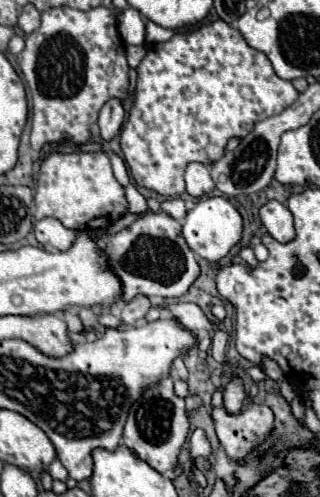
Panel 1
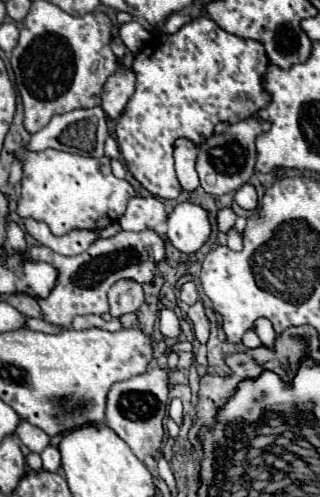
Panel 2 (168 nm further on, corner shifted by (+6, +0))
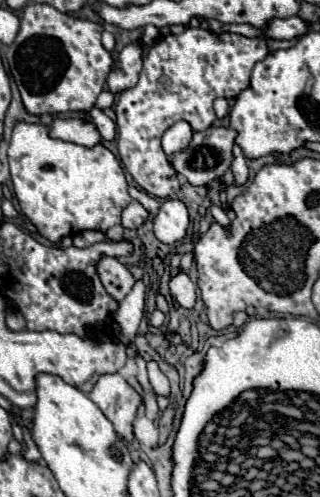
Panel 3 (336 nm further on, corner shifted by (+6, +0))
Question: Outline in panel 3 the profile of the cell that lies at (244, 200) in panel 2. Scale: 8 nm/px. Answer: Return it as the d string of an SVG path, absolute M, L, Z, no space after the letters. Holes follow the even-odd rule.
M234 145L234 165L232 165L232 173L234 173L234 181L236 185L244 185L248 181L248 163L242 155L242 151L238 149L238 145Z

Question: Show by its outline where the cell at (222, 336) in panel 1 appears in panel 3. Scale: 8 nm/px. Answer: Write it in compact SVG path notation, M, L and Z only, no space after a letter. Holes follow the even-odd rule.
M180 273L178 277L170 279L170 291L172 295L178 299L178 303L186 309L192 309L196 305L196 291L194 291L194 283L190 281L188 275Z

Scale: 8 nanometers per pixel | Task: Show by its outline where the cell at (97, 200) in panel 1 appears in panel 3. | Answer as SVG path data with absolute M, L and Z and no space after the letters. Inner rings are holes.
M16 123L8 147L8 163L22 215L52 243L86 229L106 231L118 225L122 209L132 201L124 171L112 151L104 145L86 149L52 139L48 137L48 127L42 125Z

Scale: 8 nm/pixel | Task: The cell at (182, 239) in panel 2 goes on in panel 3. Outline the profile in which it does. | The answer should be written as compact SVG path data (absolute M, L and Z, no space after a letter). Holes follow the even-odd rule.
M168 199L162 203L158 215L154 217L154 233L162 243L176 243L186 237L190 227L190 215L180 199Z

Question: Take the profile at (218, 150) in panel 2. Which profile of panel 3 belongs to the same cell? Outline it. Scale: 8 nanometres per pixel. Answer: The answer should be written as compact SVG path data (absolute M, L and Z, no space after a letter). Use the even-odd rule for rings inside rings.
M214 125L206 131L194 133L188 149L170 157L172 167L176 169L176 173L184 175L188 179L188 183L192 183L196 187L206 187L208 183L220 181L232 167L232 161L234 161L232 147L236 143L236 135L238 133L232 127L214 127Z

